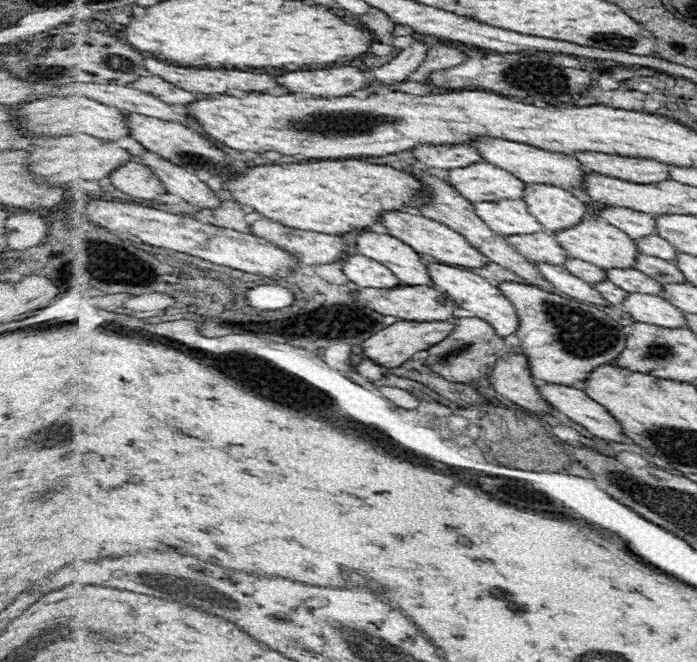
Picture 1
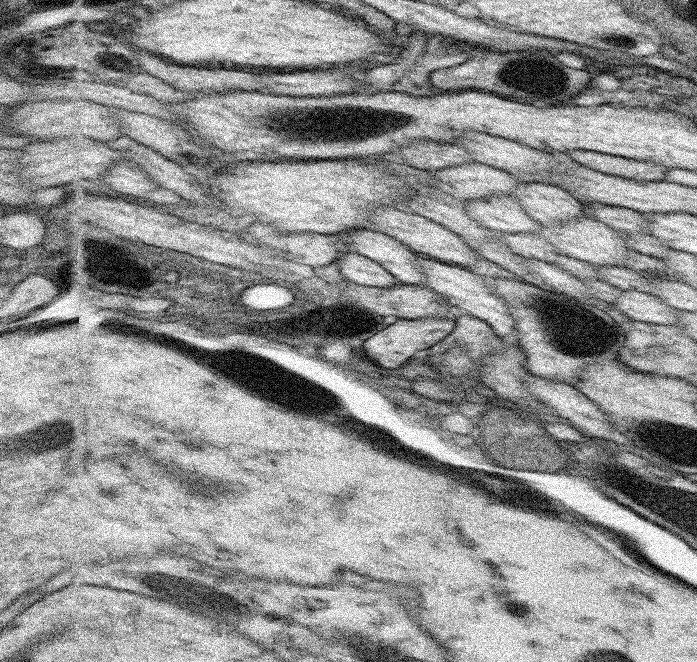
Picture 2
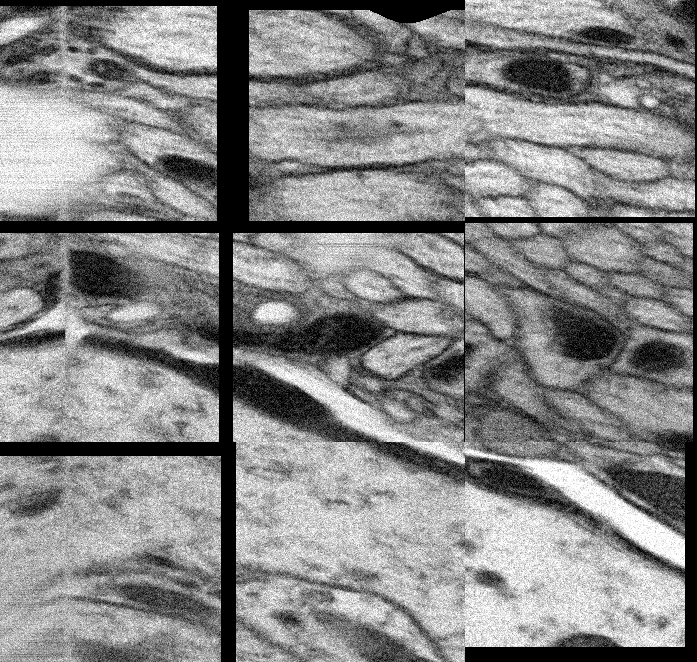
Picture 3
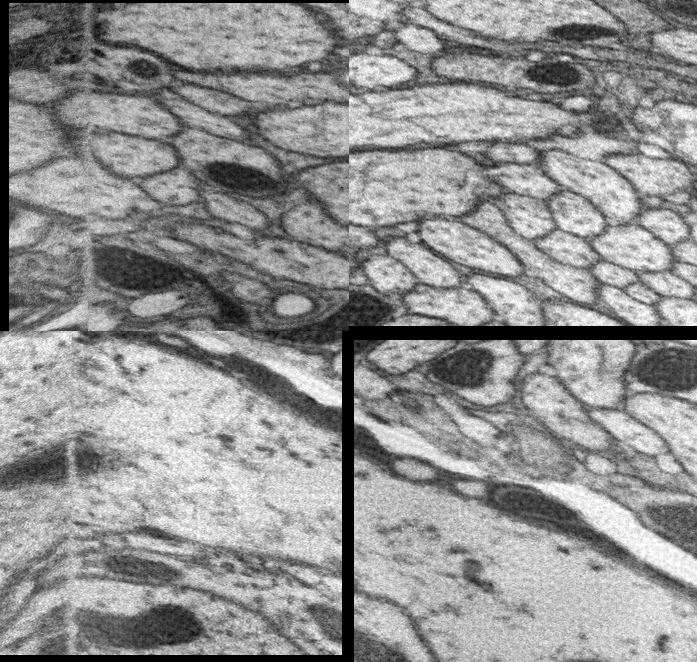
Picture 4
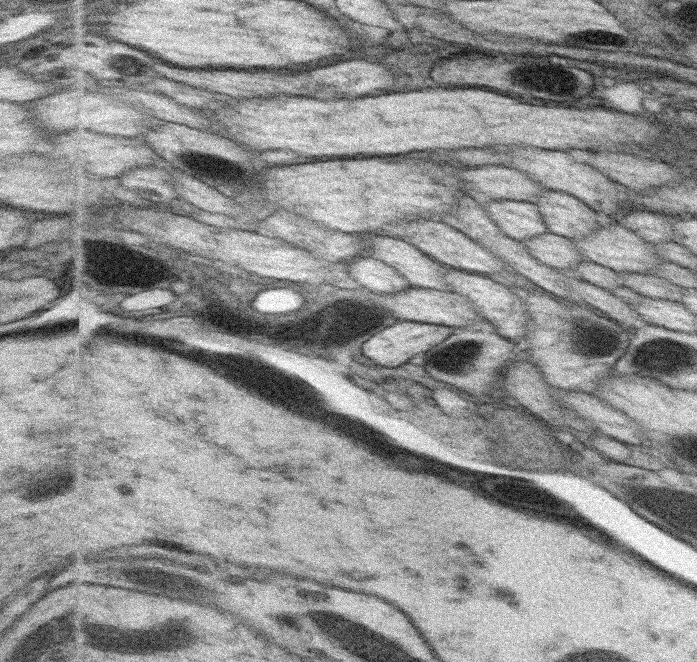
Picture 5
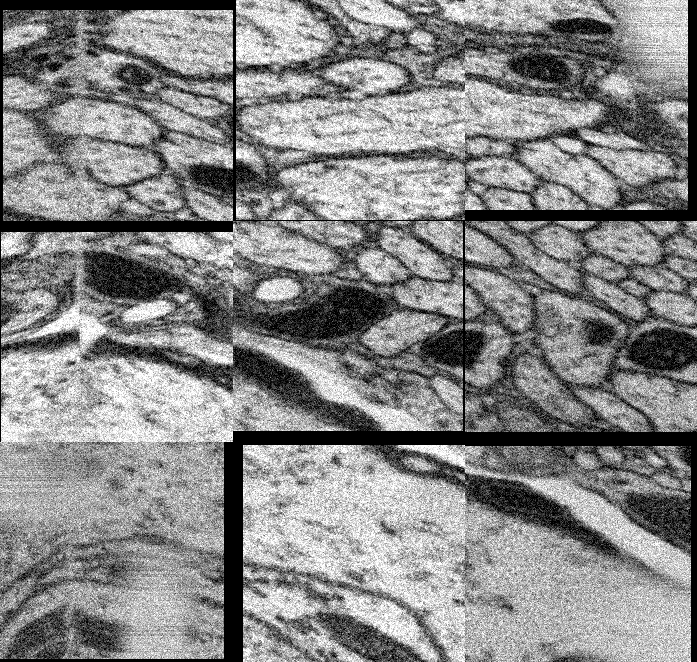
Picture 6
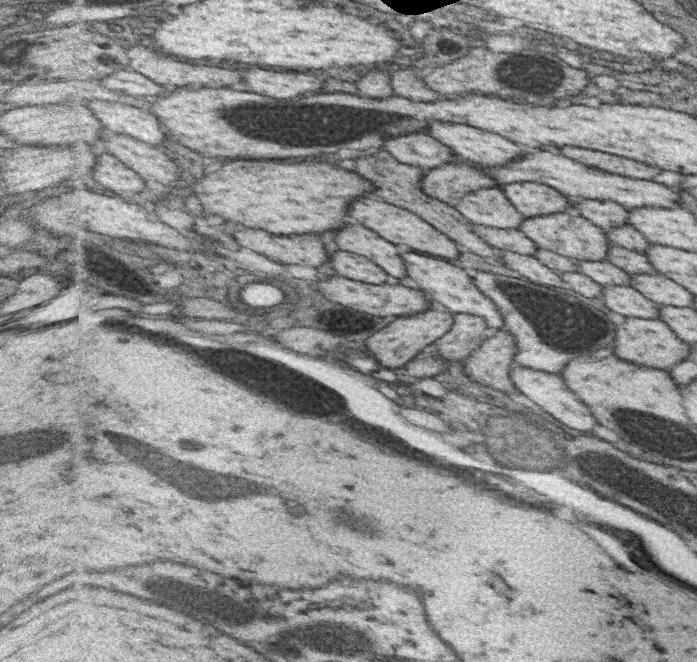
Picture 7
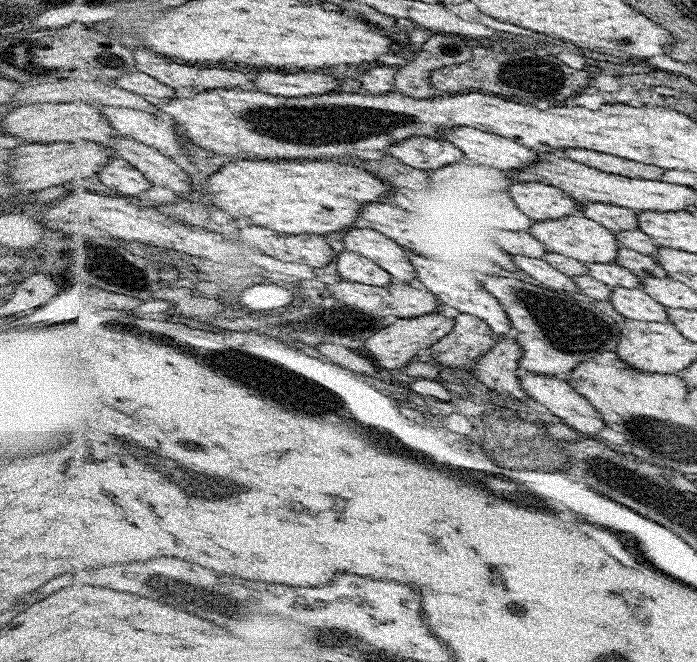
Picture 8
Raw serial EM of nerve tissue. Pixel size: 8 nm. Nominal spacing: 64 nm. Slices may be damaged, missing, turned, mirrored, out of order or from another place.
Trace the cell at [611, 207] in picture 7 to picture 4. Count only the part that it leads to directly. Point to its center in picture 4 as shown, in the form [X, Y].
[666, 224]

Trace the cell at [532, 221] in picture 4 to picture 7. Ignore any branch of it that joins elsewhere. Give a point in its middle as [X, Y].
[493, 208]

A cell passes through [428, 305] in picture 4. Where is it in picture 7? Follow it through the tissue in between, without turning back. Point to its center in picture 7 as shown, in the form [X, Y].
[394, 299]

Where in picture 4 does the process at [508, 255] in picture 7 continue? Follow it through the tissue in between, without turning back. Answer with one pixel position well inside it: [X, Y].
[643, 316]

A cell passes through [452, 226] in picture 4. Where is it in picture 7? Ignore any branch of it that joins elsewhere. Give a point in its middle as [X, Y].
[405, 229]

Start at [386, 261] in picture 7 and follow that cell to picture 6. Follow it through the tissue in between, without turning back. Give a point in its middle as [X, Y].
[421, 260]

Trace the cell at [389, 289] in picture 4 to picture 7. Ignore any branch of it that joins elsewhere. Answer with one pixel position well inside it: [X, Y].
[346, 264]

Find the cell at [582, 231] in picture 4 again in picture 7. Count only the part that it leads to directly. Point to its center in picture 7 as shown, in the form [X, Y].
[532, 199]

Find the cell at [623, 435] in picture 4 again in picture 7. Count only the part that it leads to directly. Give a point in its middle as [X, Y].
[552, 395]

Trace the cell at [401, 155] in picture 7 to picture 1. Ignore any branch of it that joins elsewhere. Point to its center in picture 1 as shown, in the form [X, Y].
[456, 156]

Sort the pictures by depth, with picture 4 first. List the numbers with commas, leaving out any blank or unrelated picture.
4, 6, 5, 3, 1, 2, 8, 7

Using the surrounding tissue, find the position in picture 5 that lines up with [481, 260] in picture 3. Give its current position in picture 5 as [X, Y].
[485, 258]

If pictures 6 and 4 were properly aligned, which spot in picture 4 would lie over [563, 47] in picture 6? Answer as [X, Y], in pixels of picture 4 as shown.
[573, 52]

